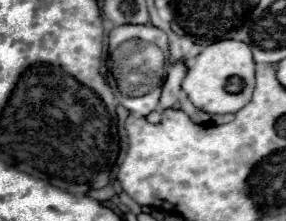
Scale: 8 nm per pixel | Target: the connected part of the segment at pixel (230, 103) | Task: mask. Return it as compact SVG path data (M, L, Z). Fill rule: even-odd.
M216 41L208 45L196 59L192 69L188 71L182 89L186 91L188 99L202 111L214 115L214 113L236 113L240 111L254 91L254 59L250 47L242 41Z

